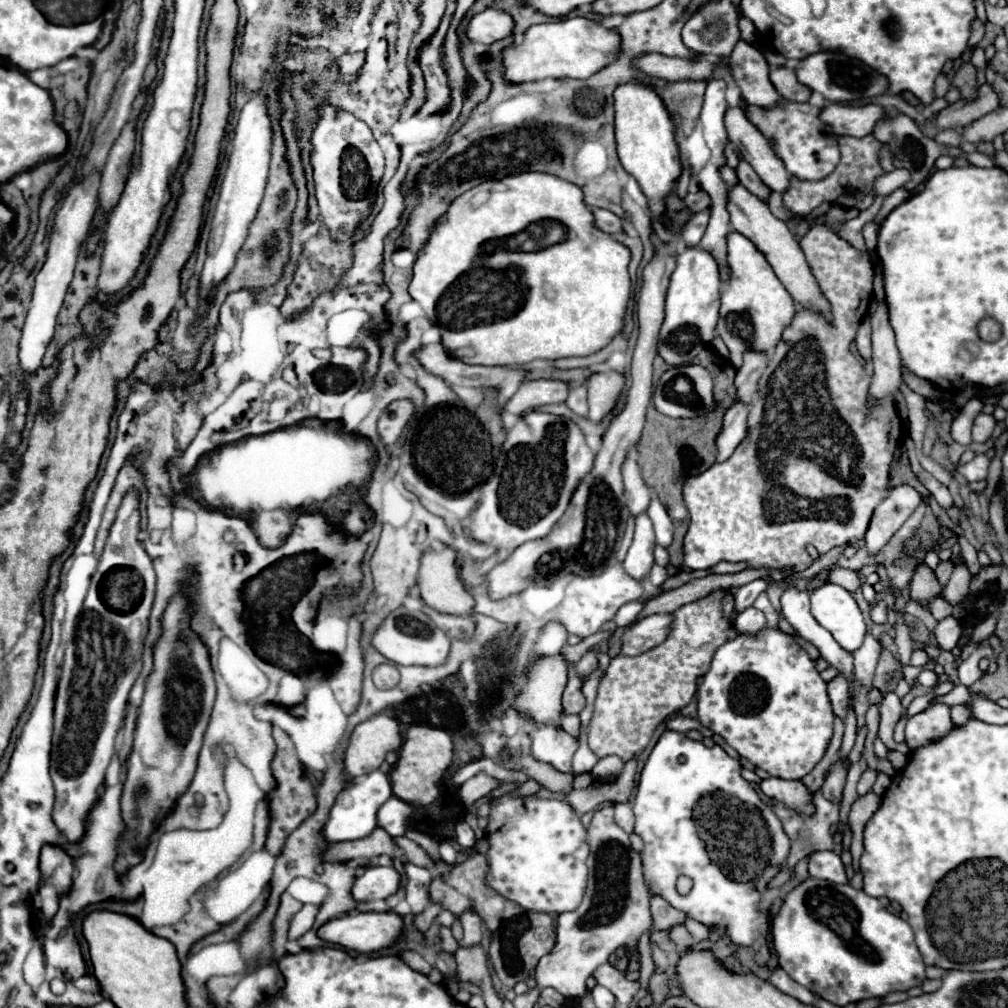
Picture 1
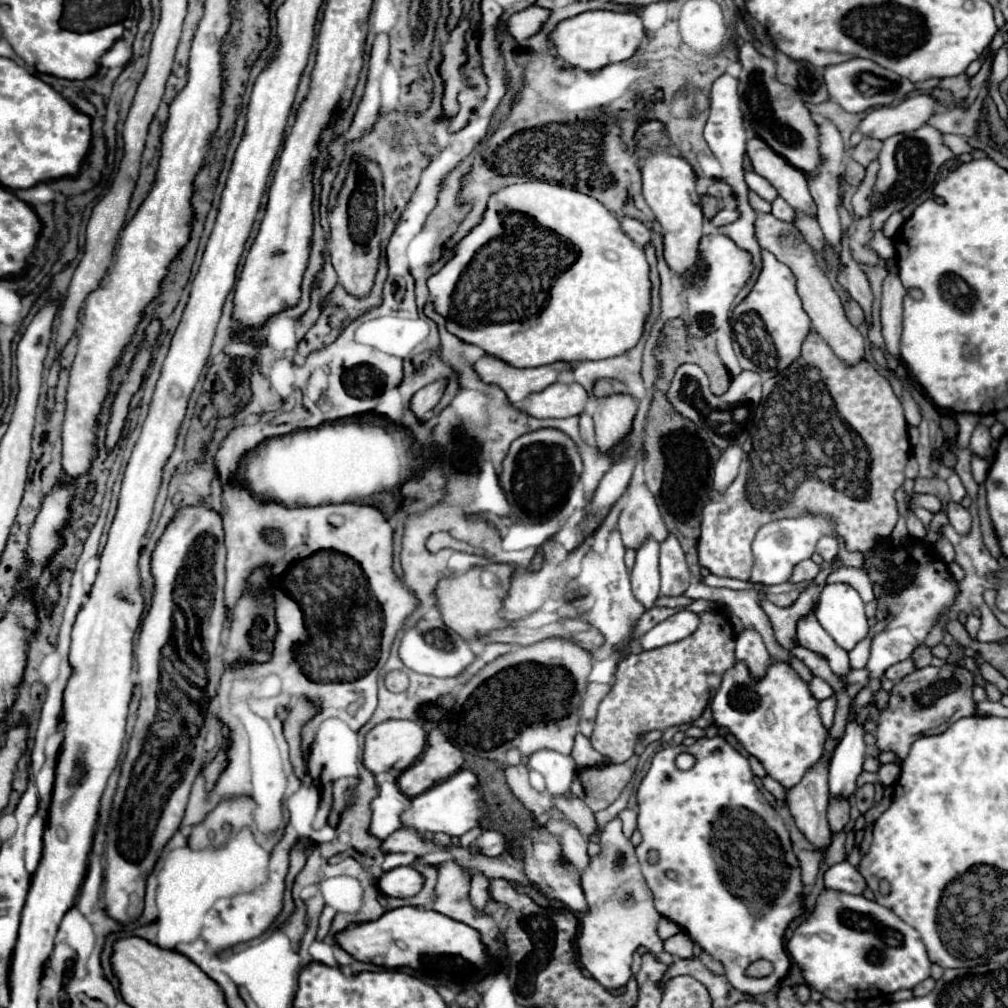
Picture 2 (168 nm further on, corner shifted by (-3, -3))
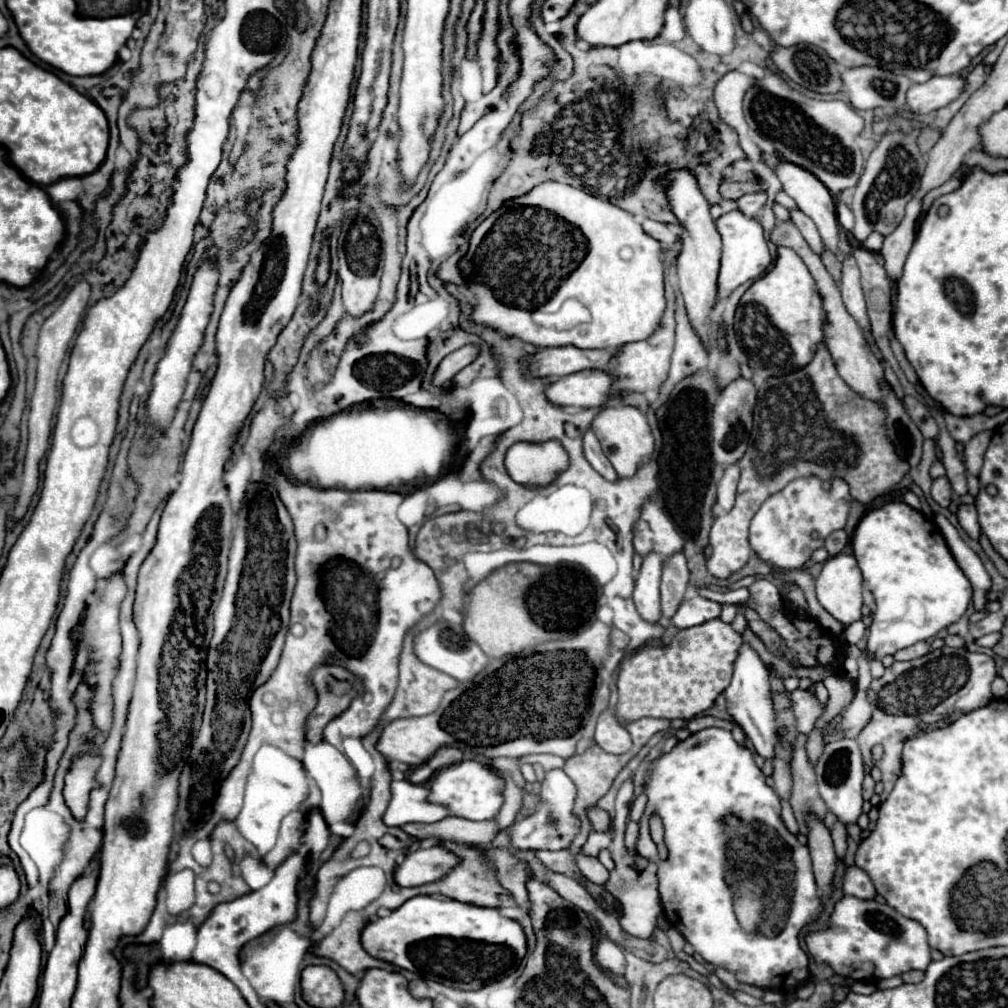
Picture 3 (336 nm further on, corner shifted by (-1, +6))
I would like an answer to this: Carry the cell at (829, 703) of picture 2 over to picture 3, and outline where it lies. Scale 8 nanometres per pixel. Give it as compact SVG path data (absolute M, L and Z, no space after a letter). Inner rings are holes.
M801 689L791 691L791 705L793 705L795 721L797 721L797 731L809 735L813 731L815 721L821 717L825 705L819 705L813 693L801 691Z

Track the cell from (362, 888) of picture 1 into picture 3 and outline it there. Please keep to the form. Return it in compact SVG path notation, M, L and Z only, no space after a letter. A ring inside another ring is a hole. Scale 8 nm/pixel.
M445 847L419 849L415 853L409 853L407 859L397 865L395 881L401 887L419 887L433 883L447 875L459 861L461 857L447 851Z

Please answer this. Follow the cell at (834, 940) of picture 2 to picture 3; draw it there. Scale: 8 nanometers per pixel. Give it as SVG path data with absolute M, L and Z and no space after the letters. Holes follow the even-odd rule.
M845 895L831 915L827 931L807 935L807 947L815 961L829 963L837 975L877 983L879 979L903 973L901 969L925 971L931 963L931 947L921 923L903 917L879 901L863 901Z

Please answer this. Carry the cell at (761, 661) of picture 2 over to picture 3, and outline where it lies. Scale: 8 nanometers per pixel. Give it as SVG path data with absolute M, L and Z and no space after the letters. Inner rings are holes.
M743 643L741 651L739 651L731 685L723 691L723 695L725 695L725 703L727 703L727 713L731 715L731 719L737 725L741 725L741 729L745 731L745 735L749 737L749 741L753 743L755 751L761 757L773 759L775 757L775 747L779 743L785 743L785 747L789 747L789 743L785 741L785 729L779 727L777 721L775 721L777 711L773 709L773 701L771 701L769 671L763 665L763 661L759 659L759 655L747 643Z

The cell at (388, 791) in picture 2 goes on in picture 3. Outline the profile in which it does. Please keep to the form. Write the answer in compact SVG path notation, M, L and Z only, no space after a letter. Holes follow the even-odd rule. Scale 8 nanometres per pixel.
M405 781L391 783L391 801L385 811L385 825L401 827L405 823L435 823L449 815L445 805L433 805L425 785Z

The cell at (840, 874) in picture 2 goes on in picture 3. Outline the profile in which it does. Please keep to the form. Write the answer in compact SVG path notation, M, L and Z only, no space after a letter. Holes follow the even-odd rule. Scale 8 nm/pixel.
M849 867L845 873L845 885L843 885L845 895L851 897L861 897L865 901L875 899L877 891L873 887L873 881L869 879L869 875L865 871L861 871L859 867Z

